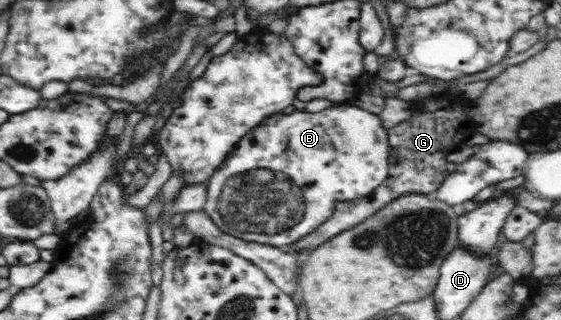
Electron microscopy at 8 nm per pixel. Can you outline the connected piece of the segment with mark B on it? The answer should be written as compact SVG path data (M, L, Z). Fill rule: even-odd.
M333 105L326 110L317 112L317 114L310 114L310 112L305 110L295 110L292 114L282 114L279 112L276 115L268 117L261 126L257 126L246 136L243 136L236 144L235 150L224 160L220 169L210 176L209 180L207 180L207 202L203 206L203 211L211 217L212 222L222 232L231 234L233 237L273 245L282 249L287 248L287 244L293 244L293 242L303 239L303 236L311 234L313 230L327 223L327 220L333 216L337 203L365 198L367 194L371 194L388 176L390 152L388 131L383 128L381 118L355 105Z

